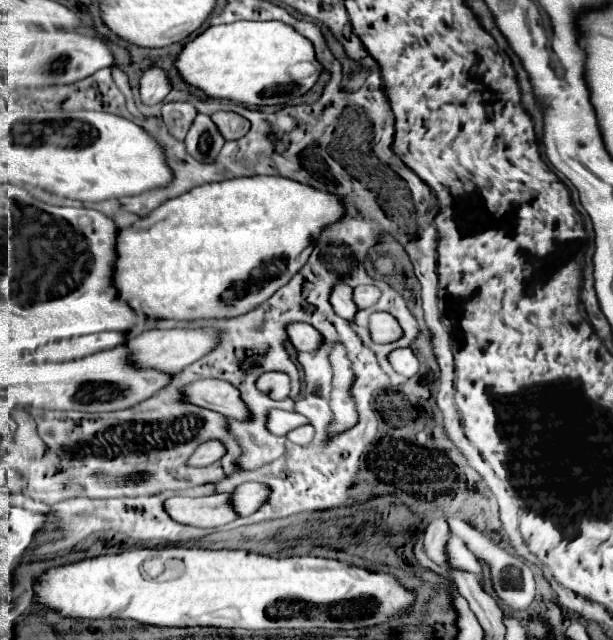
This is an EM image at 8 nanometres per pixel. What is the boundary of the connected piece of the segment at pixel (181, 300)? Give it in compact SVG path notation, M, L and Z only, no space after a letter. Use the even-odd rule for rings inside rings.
M280 175L206 183L162 203L152 215L120 231L116 287L130 307L144 307L148 315L154 313L160 319L236 317L264 303L264 299L288 283L308 263L322 231L338 223L344 215L344 197Z

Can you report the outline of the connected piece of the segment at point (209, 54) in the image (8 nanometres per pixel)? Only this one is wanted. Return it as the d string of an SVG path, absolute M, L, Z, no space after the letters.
M238 21L238 23L230 23L230 25L214 25L214 27L208 27L202 35L198 35L194 41L190 41L182 53L178 55L176 59L176 67L180 71L180 75L184 77L184 81L188 81L190 85L202 89L206 95L210 97L216 97L216 99L228 99L228 101L236 101L236 103L242 103L242 105L286 105L290 103L292 99L296 97L302 97L306 95L320 79L320 73L322 73L322 63L316 59L316 51L314 51L314 45L310 39L306 39L304 35L300 35L292 25L288 23L282 23L282 21Z

